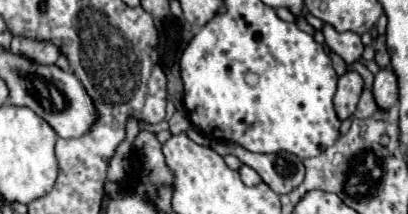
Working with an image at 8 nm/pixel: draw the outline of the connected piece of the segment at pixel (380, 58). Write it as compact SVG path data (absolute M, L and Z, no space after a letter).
M378 37L372 45L374 45L374 49L376 49L376 57L374 57L374 61L378 63L378 67L388 67L388 65L390 65L390 55L388 55L388 51L386 51L384 37Z

